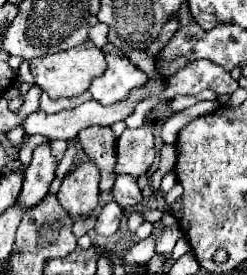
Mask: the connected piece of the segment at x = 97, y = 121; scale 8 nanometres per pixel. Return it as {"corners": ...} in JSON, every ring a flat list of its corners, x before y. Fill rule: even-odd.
{"corners":[[155,74,153,78,147,80,147,84,133,88,131,94,129,94,125,100,119,100,119,102,115,102,115,104,111,104,111,106,103,106,103,104,91,100,91,102,85,102,85,104,81,104,81,106,77,106,77,108,73,108,73,110,63,110,63,112,57,112,57,114,47,114,47,112,43,112,43,110,37,110,37,112,31,112,31,114,23,120,21,126,23,126,23,130,25,130,27,134,41,134,41,136,47,136,49,140,55,140,55,138,73,140,73,138,77,138,77,134,79,134,83,128,89,128,89,126,111,126,113,122,125,120,129,114,133,114,133,110,135,110,135,106,137,106,139,102,143,102,143,100,149,98,149,96,161,96,161,94,165,92,165,88,167,88,165,82,167,82,165,76]]}

